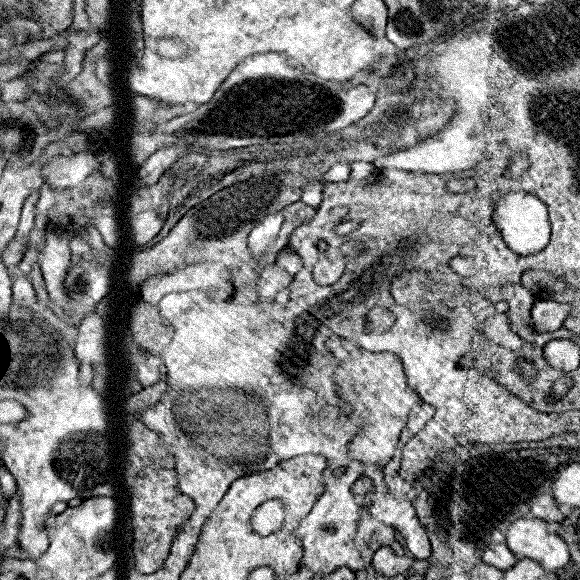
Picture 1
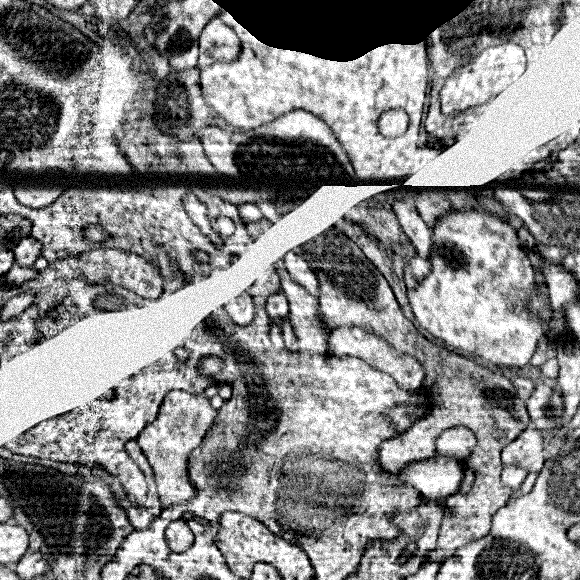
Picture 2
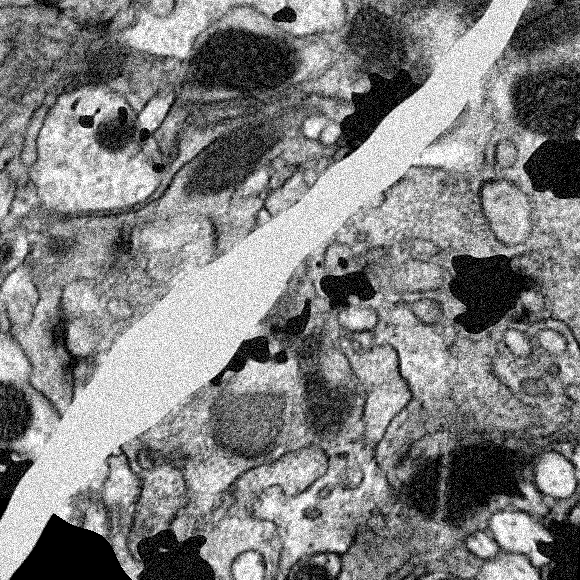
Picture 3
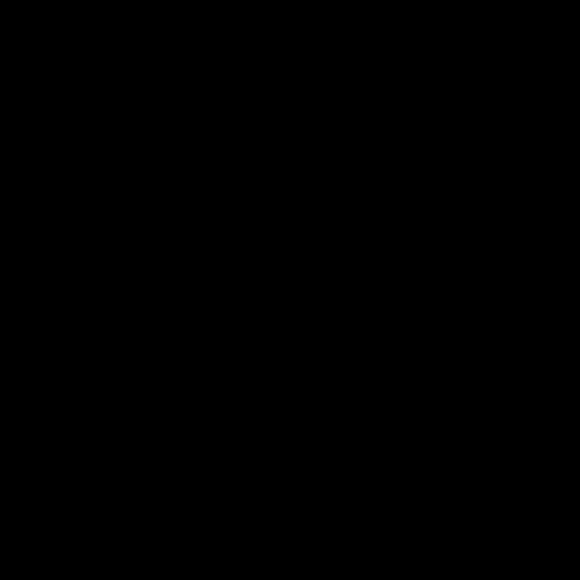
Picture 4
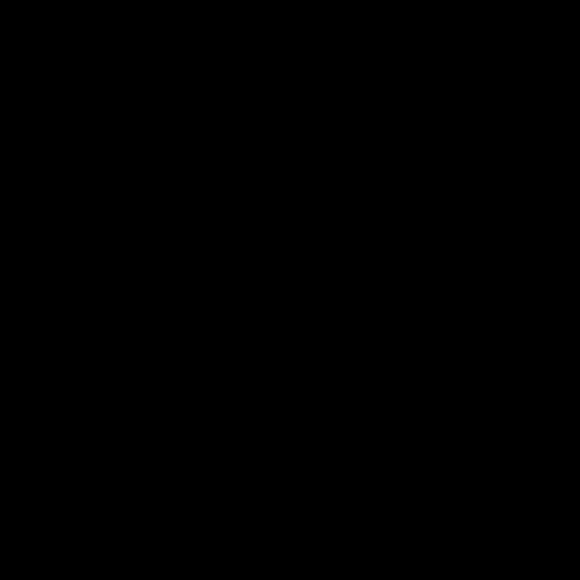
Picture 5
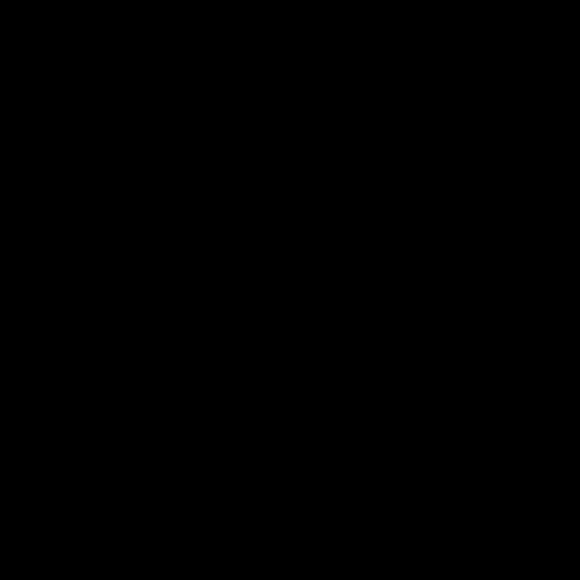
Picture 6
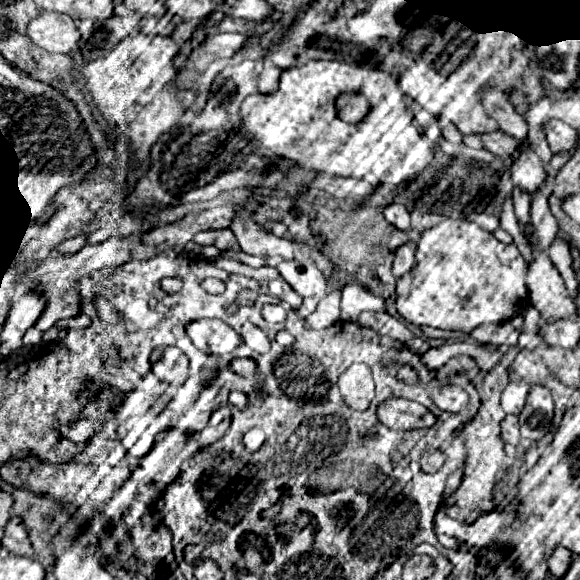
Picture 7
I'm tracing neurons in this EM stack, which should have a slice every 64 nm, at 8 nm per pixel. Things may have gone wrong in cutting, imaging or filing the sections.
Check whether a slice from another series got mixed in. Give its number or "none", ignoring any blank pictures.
none

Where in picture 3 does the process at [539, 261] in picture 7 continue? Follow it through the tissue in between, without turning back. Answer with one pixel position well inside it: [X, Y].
[0, 192]

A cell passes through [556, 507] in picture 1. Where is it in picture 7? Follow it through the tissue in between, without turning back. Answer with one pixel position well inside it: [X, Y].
[16, 539]

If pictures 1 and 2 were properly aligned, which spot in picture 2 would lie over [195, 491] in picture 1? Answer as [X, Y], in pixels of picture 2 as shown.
[341, 568]

